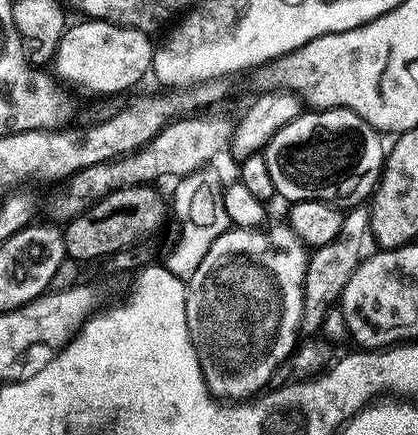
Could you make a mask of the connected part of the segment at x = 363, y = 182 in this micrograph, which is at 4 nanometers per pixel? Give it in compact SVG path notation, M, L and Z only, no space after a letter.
M322 109L320 111L301 111L273 138L266 143L263 156L267 171L271 171L271 183L275 183L278 198L286 197L286 202L326 201L342 211L364 206L373 196L381 170L385 167L387 145L382 134L373 129L366 121L359 119L350 109Z

